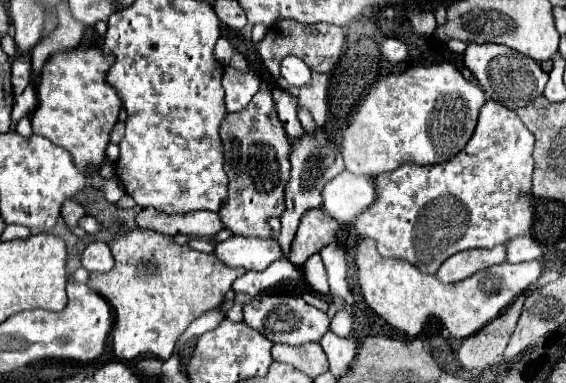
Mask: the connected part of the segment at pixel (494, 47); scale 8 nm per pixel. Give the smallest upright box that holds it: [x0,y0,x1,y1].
[463,44,549,110]

